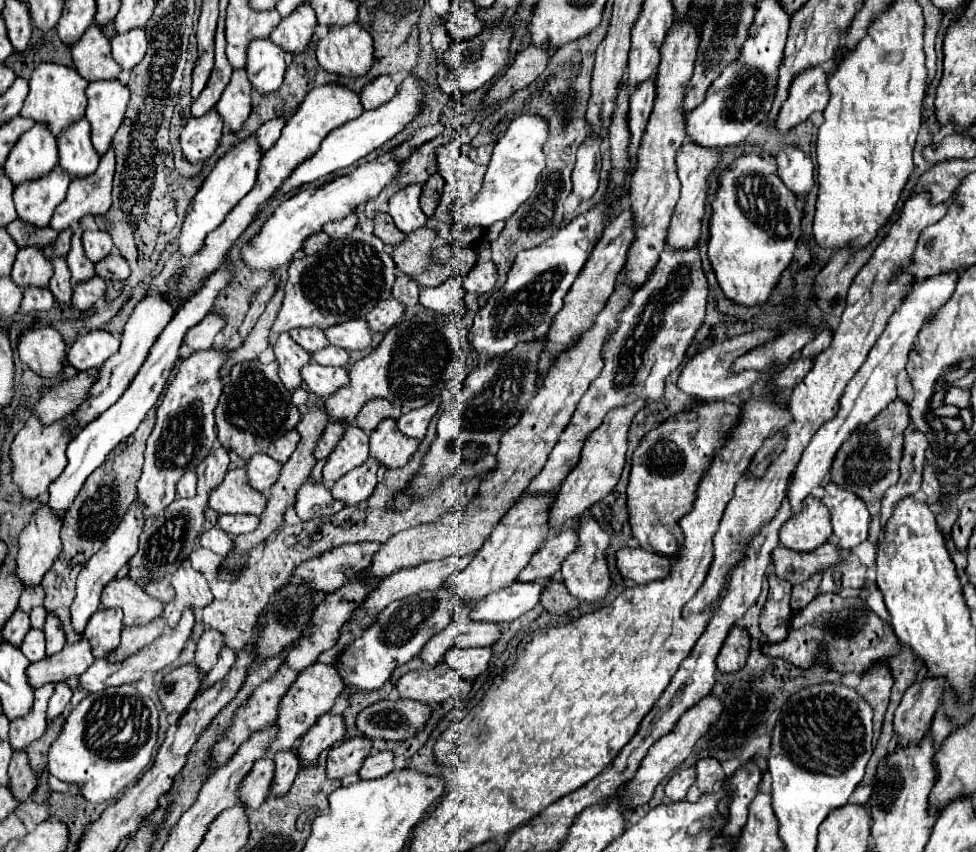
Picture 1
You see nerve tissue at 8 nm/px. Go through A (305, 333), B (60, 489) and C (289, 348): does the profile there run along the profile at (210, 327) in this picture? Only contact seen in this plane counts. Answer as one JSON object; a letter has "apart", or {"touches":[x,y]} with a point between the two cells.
{"A":"apart","B":{"touches":[192,326]},"C":"apart"}

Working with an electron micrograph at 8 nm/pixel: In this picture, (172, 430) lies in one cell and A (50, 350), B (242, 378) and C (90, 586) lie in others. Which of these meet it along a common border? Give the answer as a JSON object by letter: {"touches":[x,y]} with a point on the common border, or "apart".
{"A":"apart","B":{"touches":[215,408]},"C":{"touches":[141,511]}}

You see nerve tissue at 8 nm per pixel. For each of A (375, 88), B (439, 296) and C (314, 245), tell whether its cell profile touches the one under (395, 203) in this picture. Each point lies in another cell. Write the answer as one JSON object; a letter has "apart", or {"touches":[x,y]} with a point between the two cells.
{"A":"apart","B":"apart","C":"apart"}

